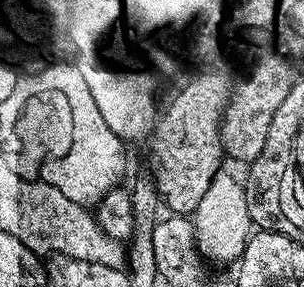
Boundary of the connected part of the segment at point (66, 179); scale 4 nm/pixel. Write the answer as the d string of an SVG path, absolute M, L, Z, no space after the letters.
M54 62L54 72L50 72L50 76L42 76L42 80L34 84L34 80L28 79L26 75L26 84L30 84L30 88L34 88L38 96L42 96L42 104L50 104L50 96L54 96L54 104L74 104L74 112L78 112L78 140L74 140L74 148L70 151L70 156L52 158L42 169L41 180L45 184L56 186L56 190L60 190L60 194L64 194L67 198L72 198L72 202L83 206L97 204L100 198L104 198L104 194L108 194L108 190L119 187L121 180L118 179L126 172L126 156L122 153L124 141L116 134L112 134L112 130L108 130L108 122L100 115L100 110L96 110L96 102L92 102L92 90L88 90L88 82L84 82L81 68L74 62L70 64Z

